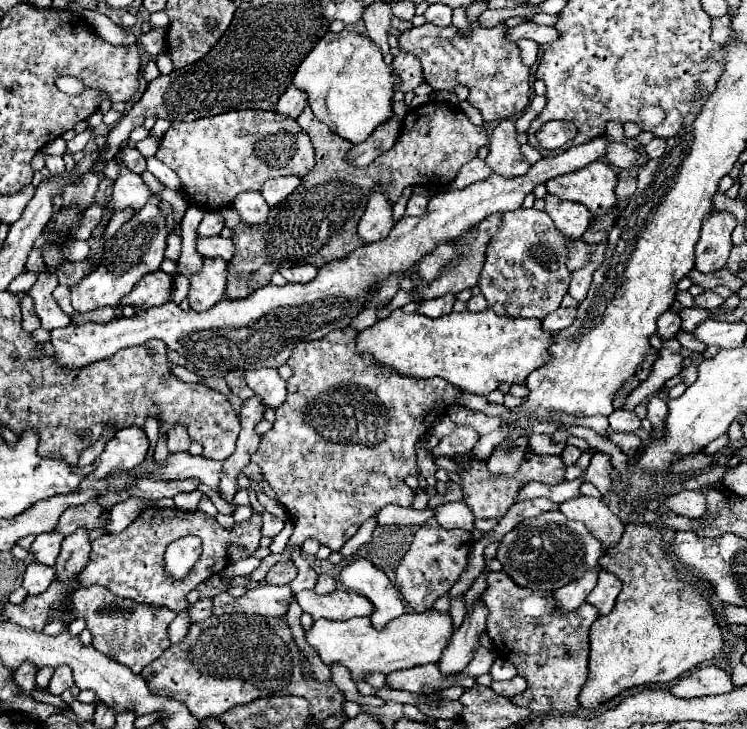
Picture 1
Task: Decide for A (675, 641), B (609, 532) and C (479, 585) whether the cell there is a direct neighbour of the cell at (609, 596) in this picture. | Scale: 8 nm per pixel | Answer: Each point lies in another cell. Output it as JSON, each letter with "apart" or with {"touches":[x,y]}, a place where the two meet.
{"A":{"touches":[618,593]},"B":"apart","C":"apart"}

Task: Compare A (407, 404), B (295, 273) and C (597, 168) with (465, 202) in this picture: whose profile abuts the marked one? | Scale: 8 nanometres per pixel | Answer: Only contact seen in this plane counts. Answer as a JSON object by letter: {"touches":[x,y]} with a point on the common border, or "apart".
{"A":{"touches":[314,340]},"B":{"touches":[305,282]},"C":{"touches":[572,171]}}

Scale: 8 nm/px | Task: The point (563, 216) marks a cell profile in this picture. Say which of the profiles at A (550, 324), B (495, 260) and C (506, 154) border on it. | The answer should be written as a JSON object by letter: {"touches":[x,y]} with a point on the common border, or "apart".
{"A":"apart","B":{"touches":[556,226]},"C":"apart"}

